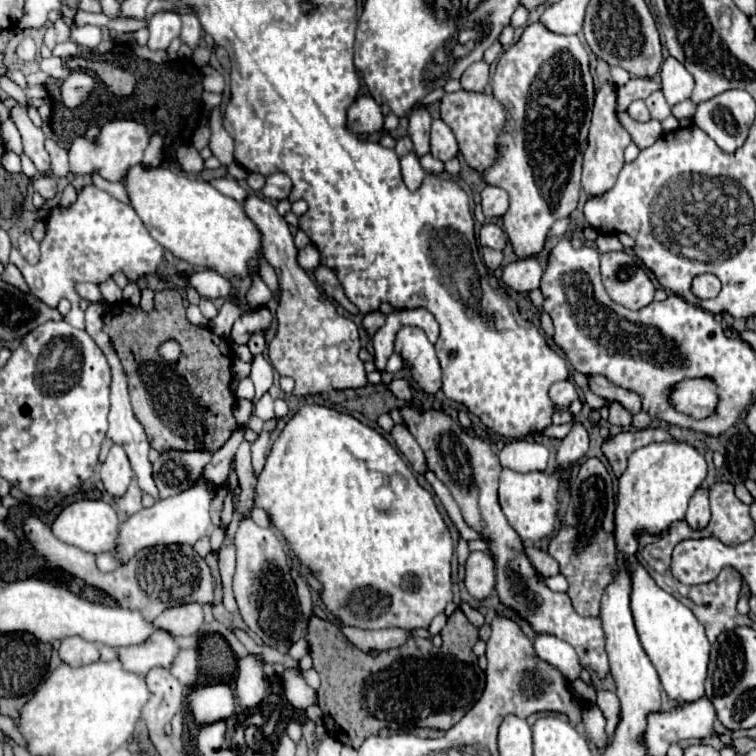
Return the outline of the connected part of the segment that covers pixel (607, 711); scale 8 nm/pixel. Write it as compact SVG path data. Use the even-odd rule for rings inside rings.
M607 690L597 692L595 704L601 708L601 712L603 712L605 720L607 720L605 732L607 732L607 736L611 736L615 732L617 722L619 722L619 700L617 700L615 692L607 692Z

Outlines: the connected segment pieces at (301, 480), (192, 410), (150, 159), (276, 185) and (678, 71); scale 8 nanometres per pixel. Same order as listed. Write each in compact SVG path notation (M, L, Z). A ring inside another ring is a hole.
M305 404L283 428L279 438L273 444L273 450L265 462L263 472L259 474L257 482L257 498L255 506L263 508L269 516L271 522L283 532L287 542L291 544L293 552L305 564L323 584L323 602L331 610L331 614L339 616L343 624L351 624L357 628L367 628L367 630L381 630L381 628L405 628L405 630L415 630L415 628L429 628L431 620L445 610L445 606L453 600L453 582L451 582L451 556L453 556L453 540L451 540L450 530L439 514L435 500L431 492L427 492L415 478L413 470L403 462L401 454L387 442L383 434L377 430L365 426L351 414L343 414L325 406L315 406L315 404Z
M161 290L155 292L155 308L151 312L143 312L139 306L129 302L111 304L103 316L103 330L109 334L119 360L129 378L129 396L131 406L137 420L143 424L149 444L157 452L167 450L207 450L217 452L237 428L237 420L233 416L233 406L237 402L231 390L231 346L227 340L215 336L209 328L193 326L185 318L185 308L181 304L181 294L177 290ZM167 340L177 340L181 344L181 358L175 364L169 364L161 358L159 348Z
M153 134L151 140L149 140L149 146L145 150L145 158L143 158L143 164L145 166L159 166L163 162L163 152L161 152L161 146L163 146L163 140L159 134Z
M275 172L275 174L267 176L267 182L265 182L261 194L269 200L285 200L289 196L289 190L291 190L289 176L285 176L283 172Z
M667 58L661 66L661 84L663 84L663 94L667 104L673 108L675 104L689 100L695 80L693 76L685 70L685 66L681 62L677 62L675 58Z

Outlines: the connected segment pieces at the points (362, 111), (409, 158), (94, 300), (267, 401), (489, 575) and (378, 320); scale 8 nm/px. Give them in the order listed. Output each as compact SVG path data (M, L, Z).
M359 96L347 112L349 128L355 134L373 134L383 128L383 112L371 96Z
M409 152L407 156L401 158L401 170L403 170L403 180L409 190L417 190L425 178L425 170L419 164L419 158L415 152Z
M77 284L77 292L81 298L89 300L91 304L107 304L107 300L103 298L97 284Z
M265 393L255 406L255 414L264 421L275 417L274 400L269 393Z
M471 552L465 566L465 586L473 598L483 600L495 586L493 560L485 552Z
M369 312L363 318L363 326L367 332L377 332L385 324L385 316L381 312Z

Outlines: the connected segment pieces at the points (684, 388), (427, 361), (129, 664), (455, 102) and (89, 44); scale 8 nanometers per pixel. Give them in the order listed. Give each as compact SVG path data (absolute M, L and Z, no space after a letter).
M685 378L671 386L669 404L691 418L707 418L717 410L717 384L711 378Z
M403 326L397 332L395 352L407 360L409 370L423 392L435 394L441 388L441 368L435 356L435 348L421 328Z
M157 630L147 644L117 650L119 658L123 660L123 668L129 672L139 672L141 676L153 668L171 668L179 652L179 642L167 630Z
M469 90L445 94L441 100L441 118L453 130L459 144L459 152L463 154L467 166L471 166L481 174L497 162L497 156L499 156L497 144L507 124L507 112L493 94L469 92Z
M71 26L69 34L71 34L71 42L85 48L95 48L101 40L101 30L97 26Z

